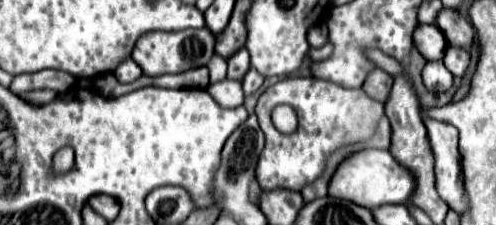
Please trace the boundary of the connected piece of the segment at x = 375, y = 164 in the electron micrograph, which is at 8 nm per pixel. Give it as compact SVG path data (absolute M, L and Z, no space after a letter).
M360 150L344 158L330 184L328 184L328 194L338 196L342 200L354 200L354 204L362 204L364 208L376 208L382 204L406 204L408 198L414 192L414 178L412 174L400 166L388 150Z

